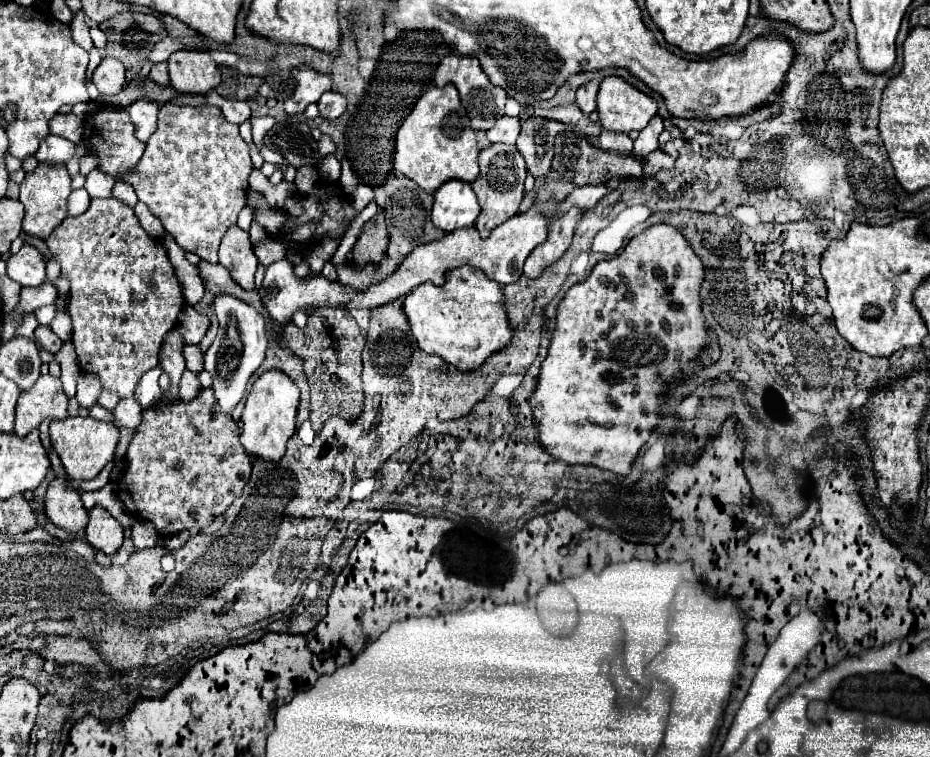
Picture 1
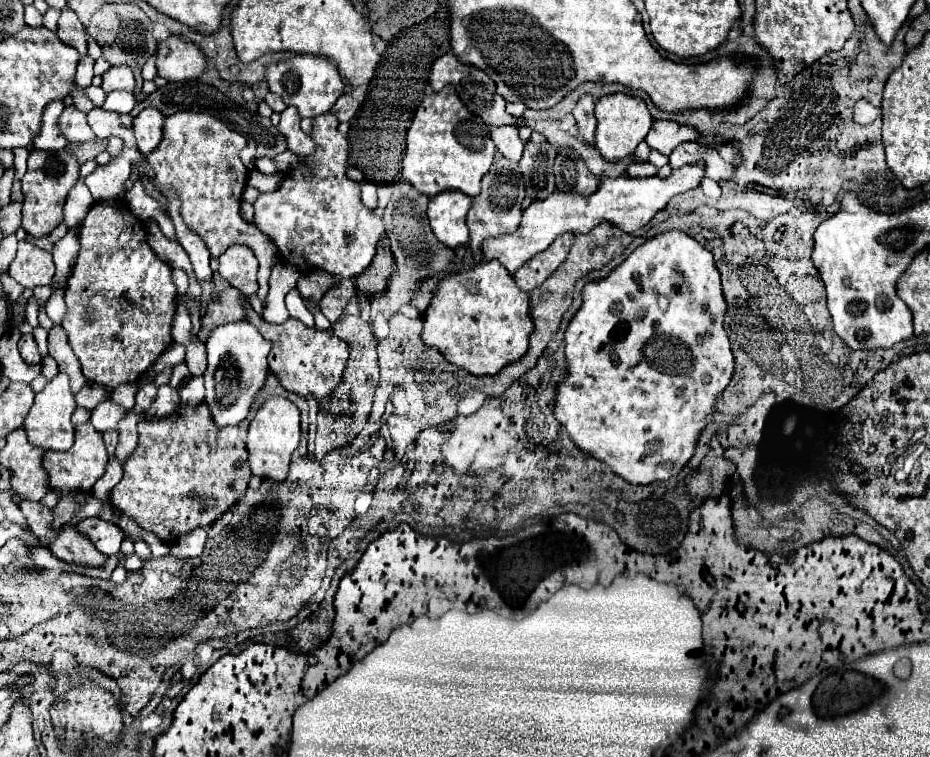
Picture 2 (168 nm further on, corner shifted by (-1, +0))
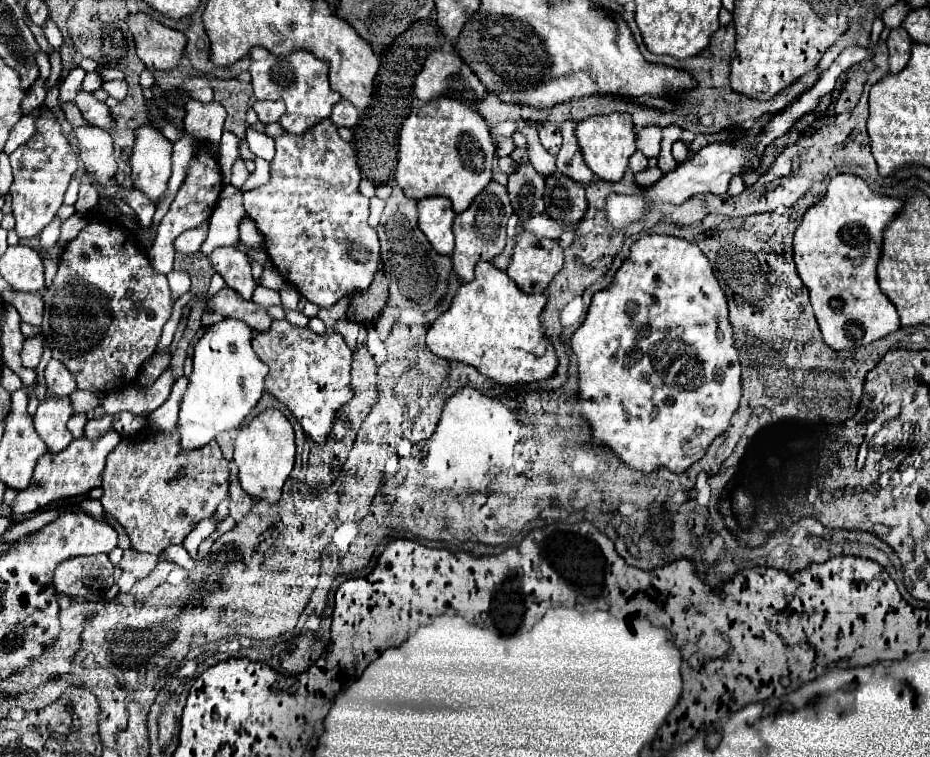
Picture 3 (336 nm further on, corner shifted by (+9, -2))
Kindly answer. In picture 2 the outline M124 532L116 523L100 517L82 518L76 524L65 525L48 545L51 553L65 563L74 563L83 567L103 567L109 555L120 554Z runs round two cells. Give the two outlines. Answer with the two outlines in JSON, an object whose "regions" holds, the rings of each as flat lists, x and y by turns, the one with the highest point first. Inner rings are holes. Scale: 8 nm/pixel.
{"regions":[[[90,517,77,520,74,526,80,535,85,535,87,539,90,539,97,551,106,557,120,554,119,548,124,539,124,532,116,523,100,517]],[[74,524,65,525,48,545,51,553,65,563,83,567,103,567,108,557,97,551,93,542,76,531]]]}

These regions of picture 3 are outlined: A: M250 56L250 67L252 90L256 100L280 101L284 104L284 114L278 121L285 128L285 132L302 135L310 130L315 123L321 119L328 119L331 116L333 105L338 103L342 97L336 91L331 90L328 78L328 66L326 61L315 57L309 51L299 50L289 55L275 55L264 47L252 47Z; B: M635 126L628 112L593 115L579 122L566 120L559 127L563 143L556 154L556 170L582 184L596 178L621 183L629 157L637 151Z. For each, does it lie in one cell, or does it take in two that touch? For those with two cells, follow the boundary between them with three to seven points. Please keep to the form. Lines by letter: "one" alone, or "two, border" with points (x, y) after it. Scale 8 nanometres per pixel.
A: one
B: two, border (576, 122), (574, 135), (578, 147), (584, 162), (596, 177)

